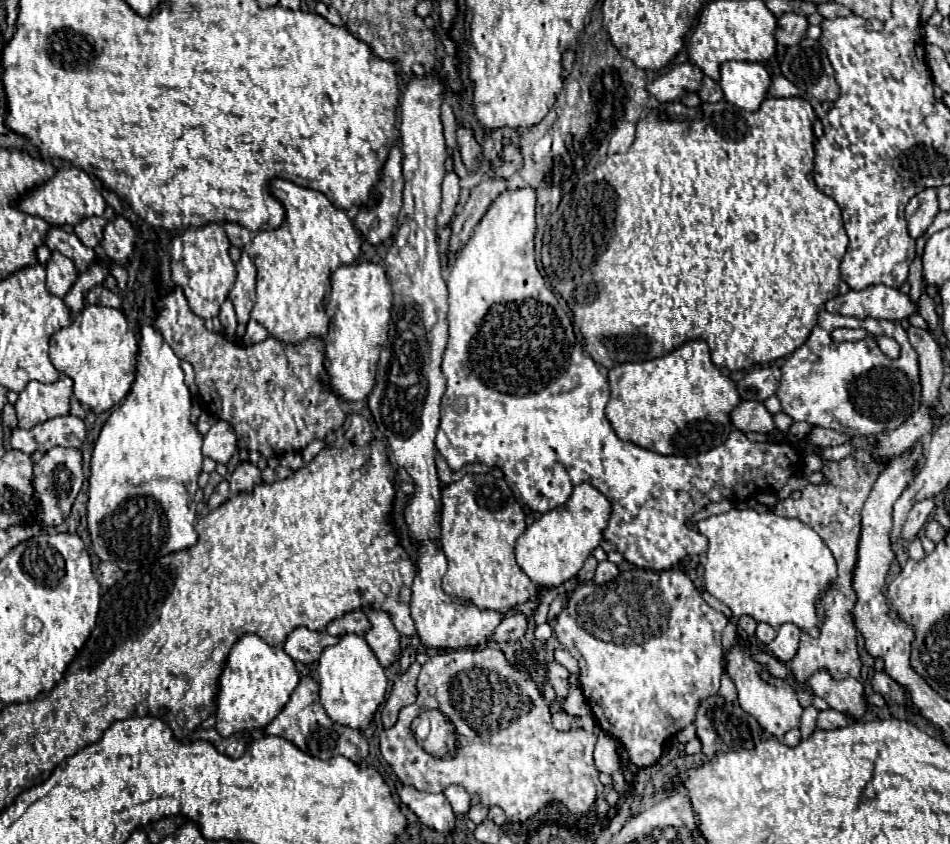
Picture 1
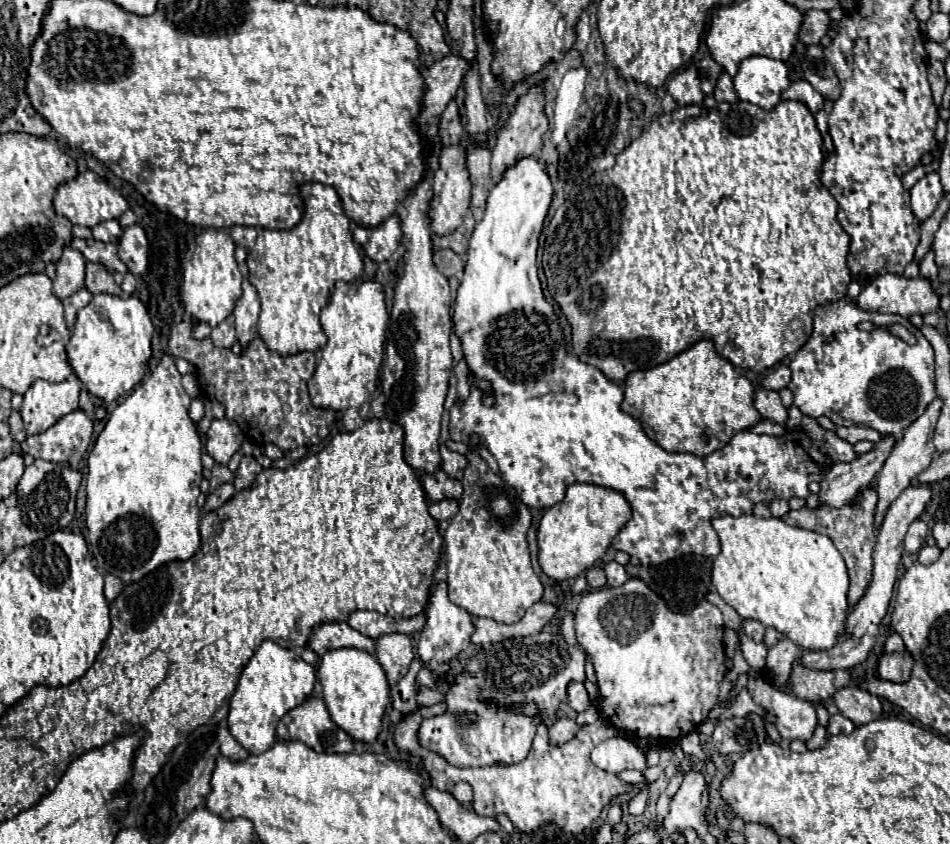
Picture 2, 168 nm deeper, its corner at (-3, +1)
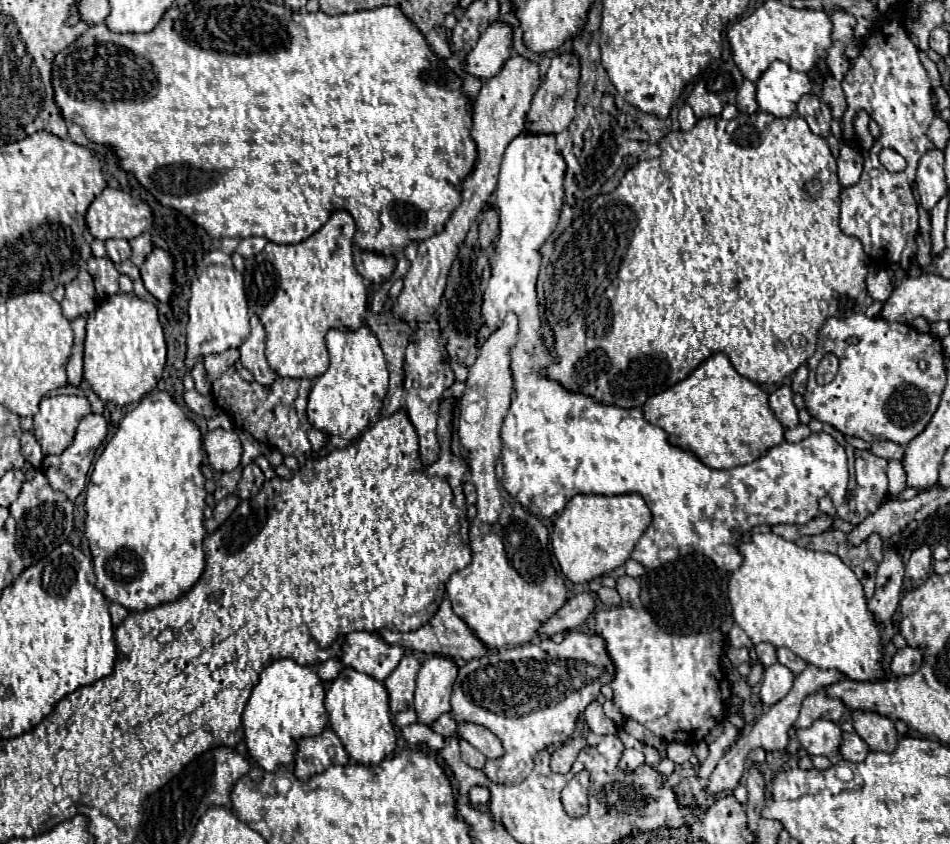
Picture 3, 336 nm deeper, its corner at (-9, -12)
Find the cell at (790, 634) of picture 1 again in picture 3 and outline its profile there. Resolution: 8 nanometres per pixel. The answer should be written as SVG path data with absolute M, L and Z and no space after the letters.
M773 663L765 669L765 677L761 683L761 703L763 705L773 705L777 701L781 701L789 689L793 687L793 679L795 675L781 663Z

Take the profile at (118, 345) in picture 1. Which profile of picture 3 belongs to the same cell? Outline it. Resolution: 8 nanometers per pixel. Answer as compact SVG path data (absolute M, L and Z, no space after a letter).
M117 293L109 297L87 319L87 337L83 353L83 379L97 393L101 401L119 407L141 401L157 387L165 367L165 337L153 303L141 301L137 295Z

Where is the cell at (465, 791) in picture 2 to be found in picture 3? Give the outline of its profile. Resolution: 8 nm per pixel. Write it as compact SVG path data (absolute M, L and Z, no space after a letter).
M473 787L469 791L469 801L473 807L483 807L489 801L489 791L485 787Z

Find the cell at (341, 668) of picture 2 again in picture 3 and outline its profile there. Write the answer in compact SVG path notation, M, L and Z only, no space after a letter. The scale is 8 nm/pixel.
M345 667L337 675L337 679L331 681L325 695L325 707L329 713L331 729L341 739L345 751L353 761L361 765L379 765L383 757L395 749L395 731L391 723L389 695L381 681L373 679L367 673Z

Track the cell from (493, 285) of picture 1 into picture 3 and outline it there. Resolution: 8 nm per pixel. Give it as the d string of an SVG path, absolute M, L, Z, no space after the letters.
M519 135L515 137L503 157L499 183L495 189L495 205L499 209L499 237L495 243L495 253L491 257L491 279L483 291L481 317L483 323L477 331L477 345L481 345L493 331L497 331L507 313L515 313L519 319L517 345L511 347L511 375L515 381L515 399L511 401L509 415L501 427L501 461L505 469L503 487L535 517L545 519L561 513L567 501L575 493L595 493L595 495L627 495L637 493L645 499L651 509L651 525L635 545L631 559L647 569L657 569L665 563L677 561L681 555L703 553L721 571L731 573L741 565L741 555L735 545L739 537L757 525L781 525L781 523L807 523L819 509L817 499L827 495L833 499L837 515L851 523L861 523L867 515L875 513L887 497L887 461L875 457L869 451L855 451L857 463L857 487L853 497L847 501L847 457L843 447L827 433L811 433L799 443L781 443L767 449L749 465L733 469L709 469L695 455L669 445L667 433L643 419L641 409L623 409L617 405L605 405L593 397L569 391L559 381L547 377L547 367L553 363L543 337L541 337L541 317L539 301L535 291L535 281L541 265L541 245L555 231L559 221L559 211L563 205L563 175L565 161L555 151L555 135Z

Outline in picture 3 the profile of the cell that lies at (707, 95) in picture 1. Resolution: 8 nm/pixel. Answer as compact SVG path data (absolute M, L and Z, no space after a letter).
M745 81L739 91L737 91L737 109L739 113L755 113L757 111L757 101L755 101L755 85L751 81Z

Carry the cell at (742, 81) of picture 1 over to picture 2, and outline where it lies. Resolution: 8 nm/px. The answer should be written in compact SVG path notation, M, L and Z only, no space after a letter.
M751 56L743 60L735 74L739 100L751 102L759 108L773 108L789 84L787 64L767 56Z

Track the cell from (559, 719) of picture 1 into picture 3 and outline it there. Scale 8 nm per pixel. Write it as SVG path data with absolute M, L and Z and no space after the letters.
M575 737L567 743L563 743L561 747L557 747L553 753L551 753L551 769L555 773L567 773L573 765L573 761L577 759L579 751L585 747L585 739L583 737Z

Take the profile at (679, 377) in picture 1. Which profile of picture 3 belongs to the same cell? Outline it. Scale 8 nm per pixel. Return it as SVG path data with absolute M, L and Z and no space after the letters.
M725 353L703 361L687 379L649 397L643 417L669 435L669 443L693 453L711 469L747 465L769 447L783 441L783 427L769 409L767 393L747 377L739 375Z

